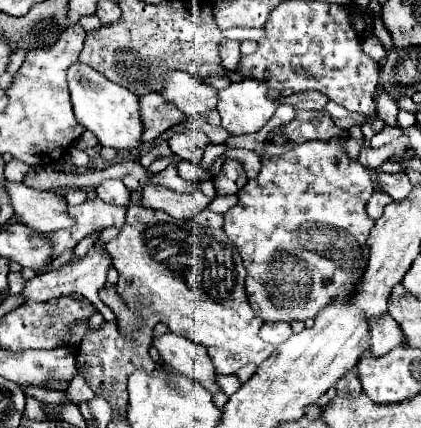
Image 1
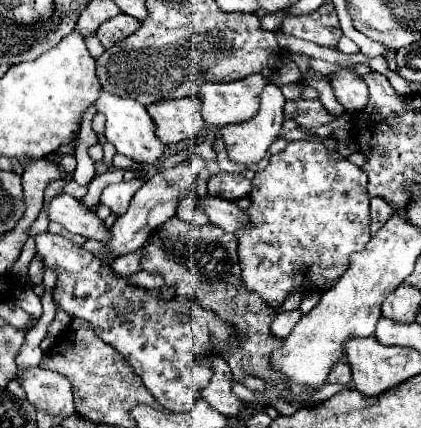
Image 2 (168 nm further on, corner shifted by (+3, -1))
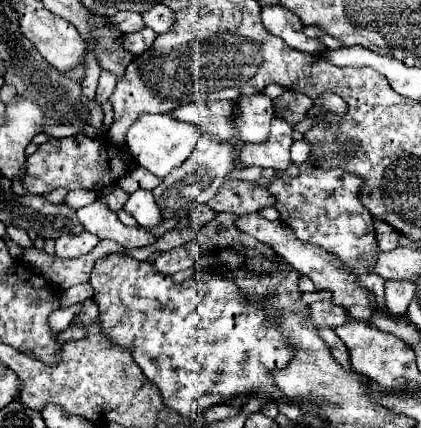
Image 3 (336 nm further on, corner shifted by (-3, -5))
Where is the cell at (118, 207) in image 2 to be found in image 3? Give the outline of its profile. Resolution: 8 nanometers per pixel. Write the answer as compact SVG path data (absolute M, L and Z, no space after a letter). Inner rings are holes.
M137 190L133 192L127 202L123 204L123 210L127 214L131 214L139 226L149 228L149 226L157 226L159 222L163 222L163 218L159 216L159 208L153 200L153 194L147 190Z

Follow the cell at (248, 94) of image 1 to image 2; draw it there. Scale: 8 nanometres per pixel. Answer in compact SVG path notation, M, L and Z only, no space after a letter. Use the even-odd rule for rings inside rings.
M269 84L261 92L261 108L255 114L255 118L243 122L243 124L229 124L229 126L219 128L219 134L221 134L223 142L225 142L225 148L227 148L227 154L229 154L231 162L239 162L239 164L247 164L249 166L249 164L257 164L257 162L261 162L265 158L269 146L281 134L281 124L285 120L285 116L283 116L283 104L285 104L285 96L281 94L279 86Z

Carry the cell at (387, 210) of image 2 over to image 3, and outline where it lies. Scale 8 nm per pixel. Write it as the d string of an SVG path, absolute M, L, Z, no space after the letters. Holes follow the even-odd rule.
M375 218L375 232L377 232L377 242L379 242L379 250L383 252L391 252L399 246L399 232L393 230L391 226L387 226L383 220Z

